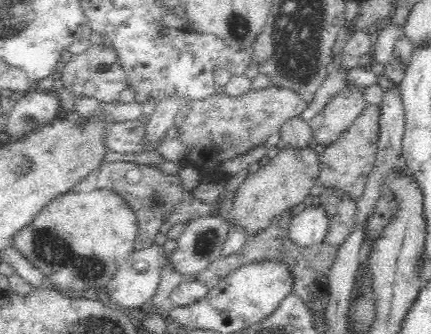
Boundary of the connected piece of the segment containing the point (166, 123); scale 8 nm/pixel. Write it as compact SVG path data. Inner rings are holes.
M167 97L161 103L157 103L154 112L144 120L144 134L140 145L146 151L153 152L160 141L166 138L167 131L174 126L175 114L182 105L188 102L187 99L178 97Z

